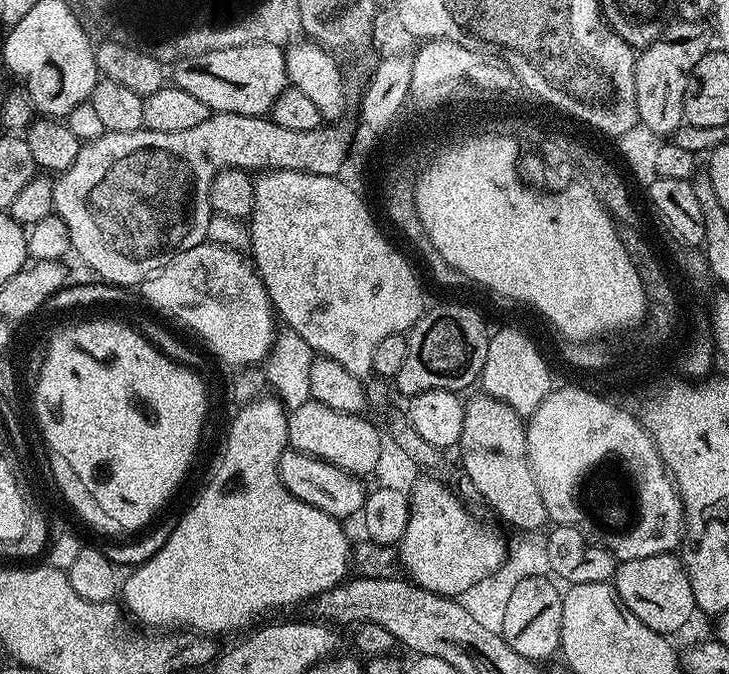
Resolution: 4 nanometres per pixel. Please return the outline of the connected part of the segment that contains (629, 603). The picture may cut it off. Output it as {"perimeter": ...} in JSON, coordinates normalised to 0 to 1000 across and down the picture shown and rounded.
{"perimeter":[[[920,819],[846,835],[842,871],[864,911],[870,911],[875,923],[892,929],[892,935],[907,941],[936,936],[948,923],[949,912],[957,908],[938,832]]]}

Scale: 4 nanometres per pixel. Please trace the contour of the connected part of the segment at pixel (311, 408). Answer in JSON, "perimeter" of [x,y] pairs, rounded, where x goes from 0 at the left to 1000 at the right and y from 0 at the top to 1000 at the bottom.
{"perimeter":[[[424,592],[417,601],[402,607],[395,619],[395,657],[405,669],[453,685],[486,708],[505,709],[519,691],[524,642],[499,622],[505,620],[469,614]]]}

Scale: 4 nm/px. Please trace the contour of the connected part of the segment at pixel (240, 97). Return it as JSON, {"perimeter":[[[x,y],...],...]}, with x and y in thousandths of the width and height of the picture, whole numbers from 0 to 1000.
{"perimeter":[[[336,62],[328,70],[305,73],[299,77],[285,79],[273,88],[265,88],[263,102],[247,98],[241,102],[240,129],[248,131],[257,139],[266,139],[274,151],[283,153],[287,165],[292,168],[335,169],[337,174],[366,171],[383,142],[396,129],[394,86],[391,73],[385,67],[370,67],[358,62]]]}

